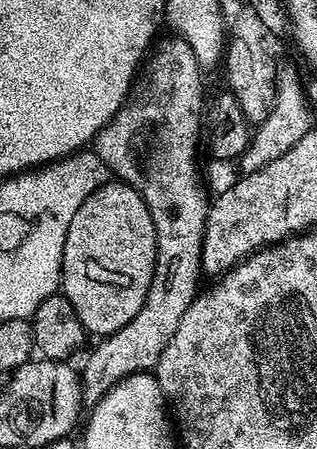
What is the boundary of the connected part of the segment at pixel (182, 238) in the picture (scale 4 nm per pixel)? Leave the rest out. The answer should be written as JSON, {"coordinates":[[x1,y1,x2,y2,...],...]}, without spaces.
{"coordinates":[[161,37,151,47,136,81,132,84,131,94,118,113,96,133,94,139,94,152,106,163,109,171,119,181,133,186,142,196,146,208,150,208,150,216,156,229,156,267,138,316,134,316,134,320,130,320,130,324,126,324,118,333,101,337,97,341,100,343,92,351,87,351,88,359,85,360,84,370,82,369,80,374,80,384,83,401,88,404,100,402,102,396,126,376,155,371,166,344,170,344,170,336,174,336,174,331,178,329,178,320,182,320,182,316,196,298,196,281,202,278,200,257,210,198,209,195,204,195,204,186,200,183,199,172,196,171,196,145,202,142,200,113,203,110,205,113,206,110,206,106,203,106,204,82,200,79,202,71,190,44,182,37,171,37]]}

